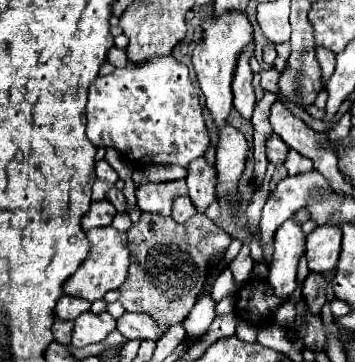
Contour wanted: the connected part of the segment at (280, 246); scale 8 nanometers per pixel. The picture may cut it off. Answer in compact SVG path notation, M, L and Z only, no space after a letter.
M291 216L275 232L275 252L269 264L269 284L275 294L287 298L297 288L297 264L301 254L305 254L305 234L301 222Z

